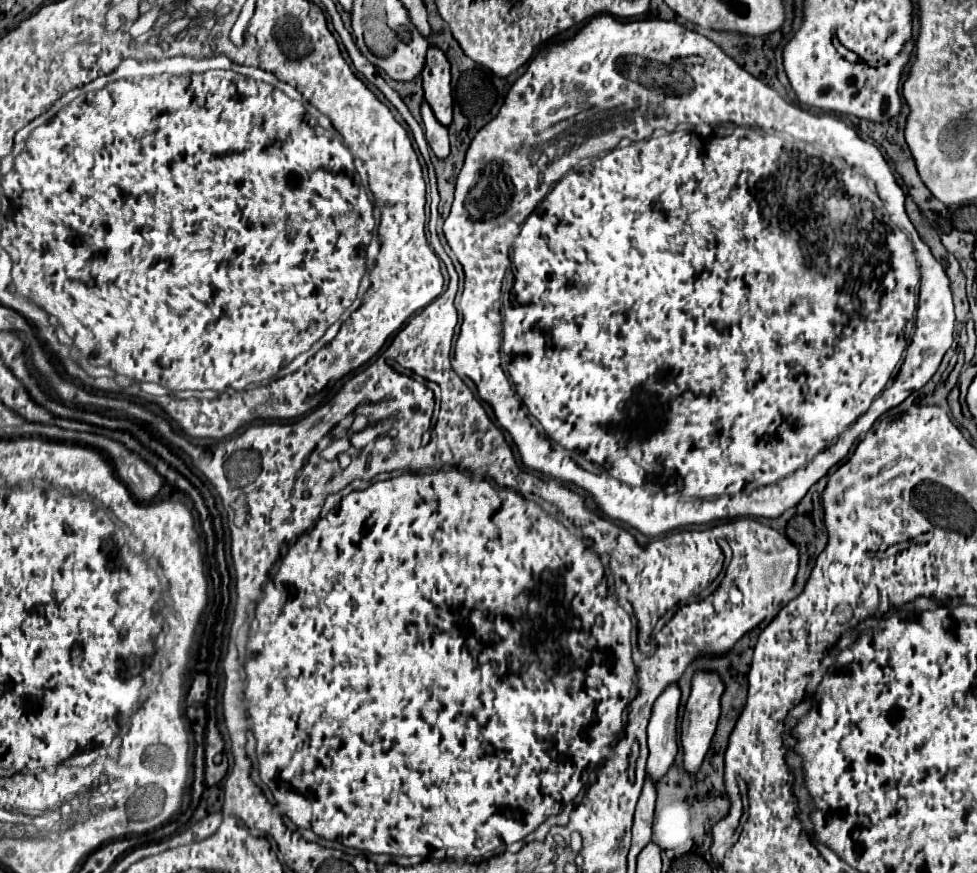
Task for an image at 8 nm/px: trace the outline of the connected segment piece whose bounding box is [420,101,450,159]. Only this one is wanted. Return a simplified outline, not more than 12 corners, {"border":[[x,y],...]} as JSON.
{"border":[[422,103],[426,139],[438,159],[450,153],[448,127]]}

